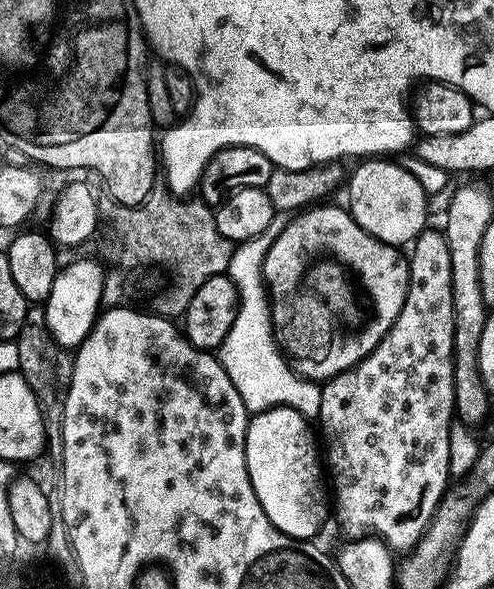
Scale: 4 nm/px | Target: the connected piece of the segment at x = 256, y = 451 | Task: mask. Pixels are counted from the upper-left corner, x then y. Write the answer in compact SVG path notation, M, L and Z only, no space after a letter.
M269 407L267 411L257 412L246 424L246 468L248 477L252 481L252 489L268 521L272 521L272 525L276 525L276 529L280 529L285 535L310 541L326 523L328 483L324 478L320 447L314 444L314 435L306 423L309 423L307 416L301 415L291 407Z

